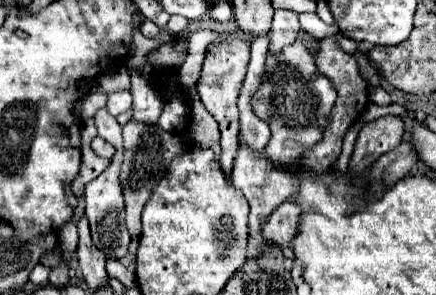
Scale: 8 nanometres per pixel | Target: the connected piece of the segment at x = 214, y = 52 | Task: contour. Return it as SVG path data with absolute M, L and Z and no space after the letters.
M227 36L219 42L213 42L209 46L209 54L205 58L199 82L197 82L197 90L201 96L201 102L205 104L205 108L215 116L219 128L221 128L221 168L225 172L225 176L231 176L231 168L233 168L233 158L239 150L239 114L237 114L237 94L239 88L243 84L245 72L247 72L247 64L249 64L249 48L251 42L239 40L235 36Z

